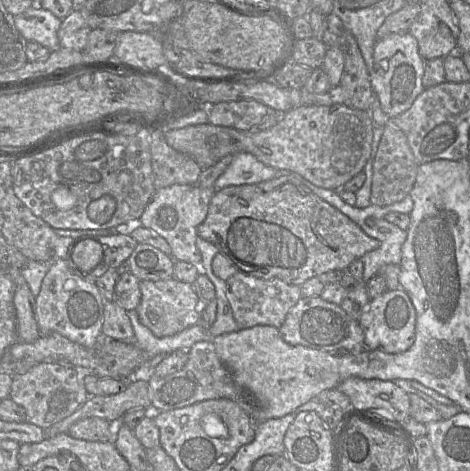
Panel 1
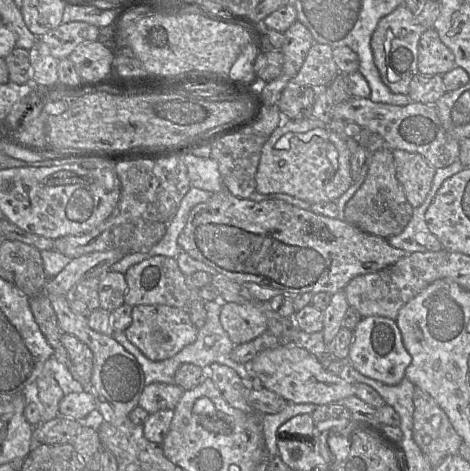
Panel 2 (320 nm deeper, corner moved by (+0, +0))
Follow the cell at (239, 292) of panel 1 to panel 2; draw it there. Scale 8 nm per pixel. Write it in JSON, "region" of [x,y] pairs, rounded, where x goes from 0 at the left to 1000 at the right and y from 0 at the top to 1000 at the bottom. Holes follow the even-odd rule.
{"region":[[[479,641],[468,682],[498,732],[530,726],[570,701],[570,677],[543,643]]]}

